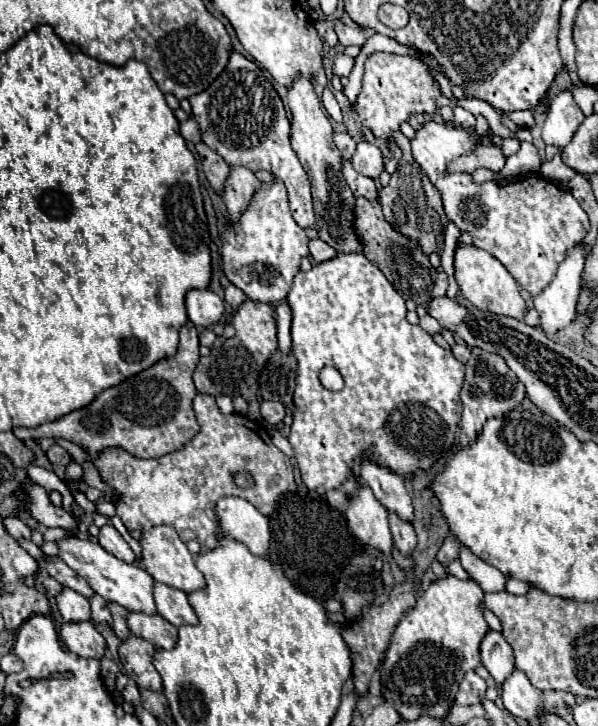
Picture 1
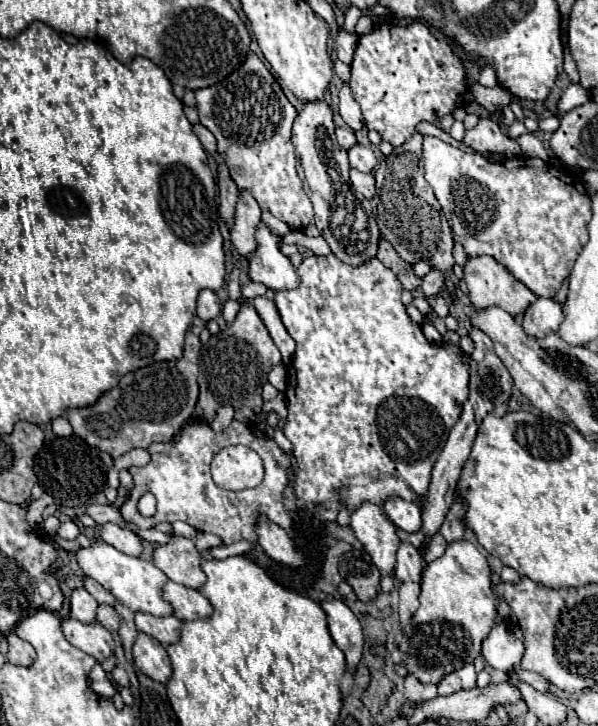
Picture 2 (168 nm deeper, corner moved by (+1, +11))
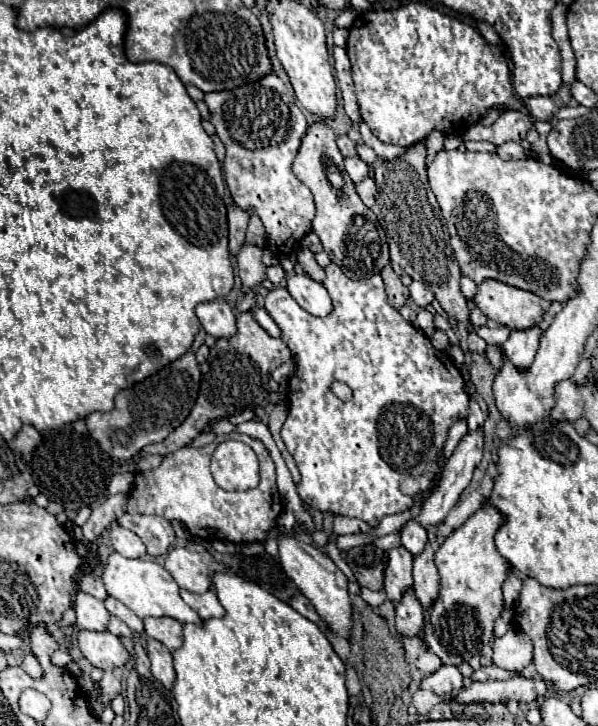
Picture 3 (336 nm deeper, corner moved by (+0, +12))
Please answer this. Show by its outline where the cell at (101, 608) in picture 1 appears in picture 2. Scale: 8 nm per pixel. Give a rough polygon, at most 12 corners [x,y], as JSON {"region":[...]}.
{"region":[[98,605],[96,621],[118,631],[120,617],[110,605]]}

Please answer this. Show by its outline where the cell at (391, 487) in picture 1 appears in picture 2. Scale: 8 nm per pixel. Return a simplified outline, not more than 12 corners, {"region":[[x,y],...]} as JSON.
{"region":[[388,497],[384,509],[406,533],[422,527],[422,509],[412,501]]}

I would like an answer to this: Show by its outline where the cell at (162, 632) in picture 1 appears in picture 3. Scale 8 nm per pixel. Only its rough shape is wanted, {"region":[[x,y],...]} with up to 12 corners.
{"region":[[145,618],[145,634],[171,652],[183,644],[173,618]]}

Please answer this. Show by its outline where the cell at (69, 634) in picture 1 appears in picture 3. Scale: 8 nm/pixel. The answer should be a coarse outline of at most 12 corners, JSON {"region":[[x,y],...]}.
{"region":[[79,632],[83,656],[101,670],[125,666],[129,652],[111,632]]}

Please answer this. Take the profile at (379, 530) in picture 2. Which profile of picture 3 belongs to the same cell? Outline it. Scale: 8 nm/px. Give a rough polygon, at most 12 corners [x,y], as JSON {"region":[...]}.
{"region":[[389,550],[385,594],[395,604],[413,588],[413,556]]}

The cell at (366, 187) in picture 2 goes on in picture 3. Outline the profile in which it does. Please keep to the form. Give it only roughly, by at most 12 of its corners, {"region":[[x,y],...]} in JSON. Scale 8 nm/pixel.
{"region":[[365,178],[357,192],[365,206],[375,204],[375,180]]}

